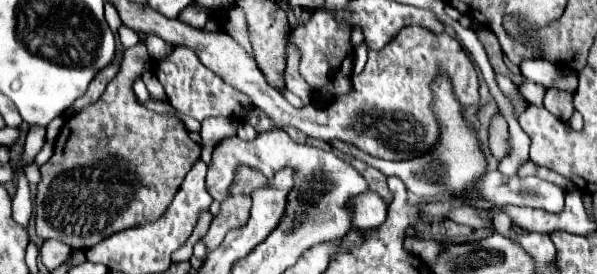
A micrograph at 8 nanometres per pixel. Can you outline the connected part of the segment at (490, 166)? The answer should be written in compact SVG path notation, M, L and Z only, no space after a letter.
M495 102L492 106L490 106L490 104L484 106L484 108L478 112L478 118L486 122L486 142L480 140L480 143L486 156L487 167L484 176L474 184L472 190L474 190L478 196L482 196L484 200L492 202L492 204L514 204L514 206L542 208L542 210L548 210L548 212L562 212L562 210L564 210L564 198L566 198L566 194L564 194L564 190L558 188L556 184L544 182L544 180L540 180L540 178L536 178L536 176L528 176L528 178L518 178L518 176L514 176L514 178L504 178L504 176L500 176L500 172L497 170L499 160L496 160L490 155L488 148L488 130L492 116L497 112L498 108Z

